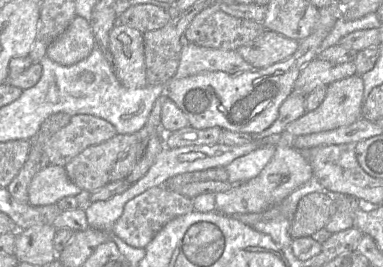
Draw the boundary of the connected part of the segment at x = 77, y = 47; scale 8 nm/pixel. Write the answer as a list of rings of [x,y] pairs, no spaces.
[[[76,16],[68,28],[49,45],[46,56],[60,65],[70,66],[85,59],[95,46],[90,21]]]

